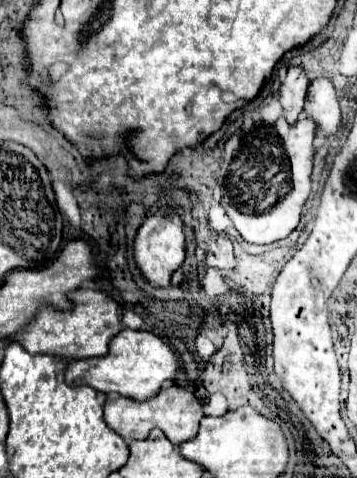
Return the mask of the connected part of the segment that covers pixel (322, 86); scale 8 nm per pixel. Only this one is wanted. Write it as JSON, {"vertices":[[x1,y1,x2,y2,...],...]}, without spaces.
{"vertices":[[316,78,310,82,304,112,320,126,326,134,334,134,340,128,340,104,338,92,330,78]]}

